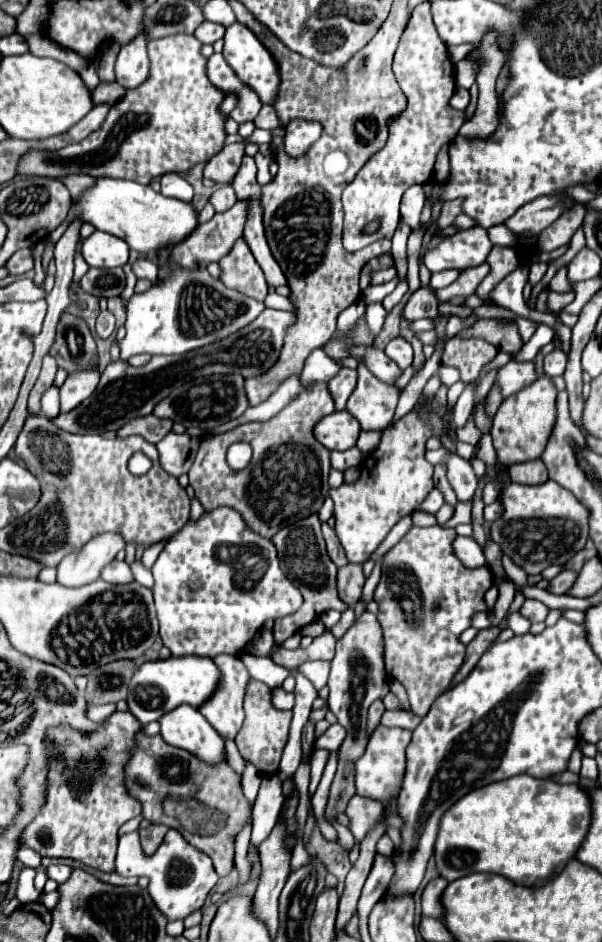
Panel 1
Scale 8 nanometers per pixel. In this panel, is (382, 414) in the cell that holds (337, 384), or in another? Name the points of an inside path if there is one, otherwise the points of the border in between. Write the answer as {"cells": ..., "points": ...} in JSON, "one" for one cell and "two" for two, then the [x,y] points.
{"cells":"two","points":[[346,409],[348,398],[350,398],[352,392],[356,389],[357,386],[357,370]]}

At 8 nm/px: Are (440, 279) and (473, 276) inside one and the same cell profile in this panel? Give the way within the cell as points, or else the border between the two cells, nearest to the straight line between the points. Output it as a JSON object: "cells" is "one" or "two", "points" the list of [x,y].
{"cells":"two","points":[[435,291],[442,288],[446,288],[446,286],[450,286],[452,282],[455,282],[458,279],[458,276],[461,274],[461,271]]}

